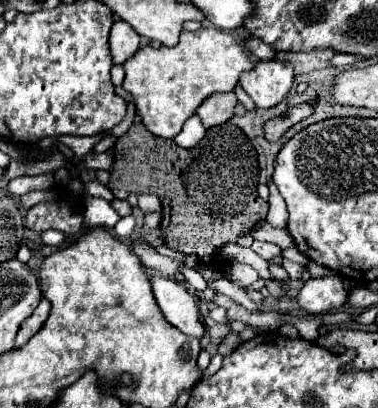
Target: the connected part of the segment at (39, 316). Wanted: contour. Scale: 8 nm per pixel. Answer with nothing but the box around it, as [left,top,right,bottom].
[16,297,50,347]

